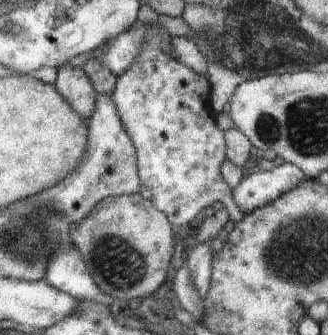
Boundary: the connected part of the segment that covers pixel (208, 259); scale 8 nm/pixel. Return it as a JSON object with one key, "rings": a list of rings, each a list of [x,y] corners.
{"rings":[[[212,241],[202,242],[197,244],[195,248],[192,248],[186,263],[190,268],[191,280],[194,282],[194,287],[197,290],[197,294],[204,298],[207,295],[210,278],[212,274]]]}

